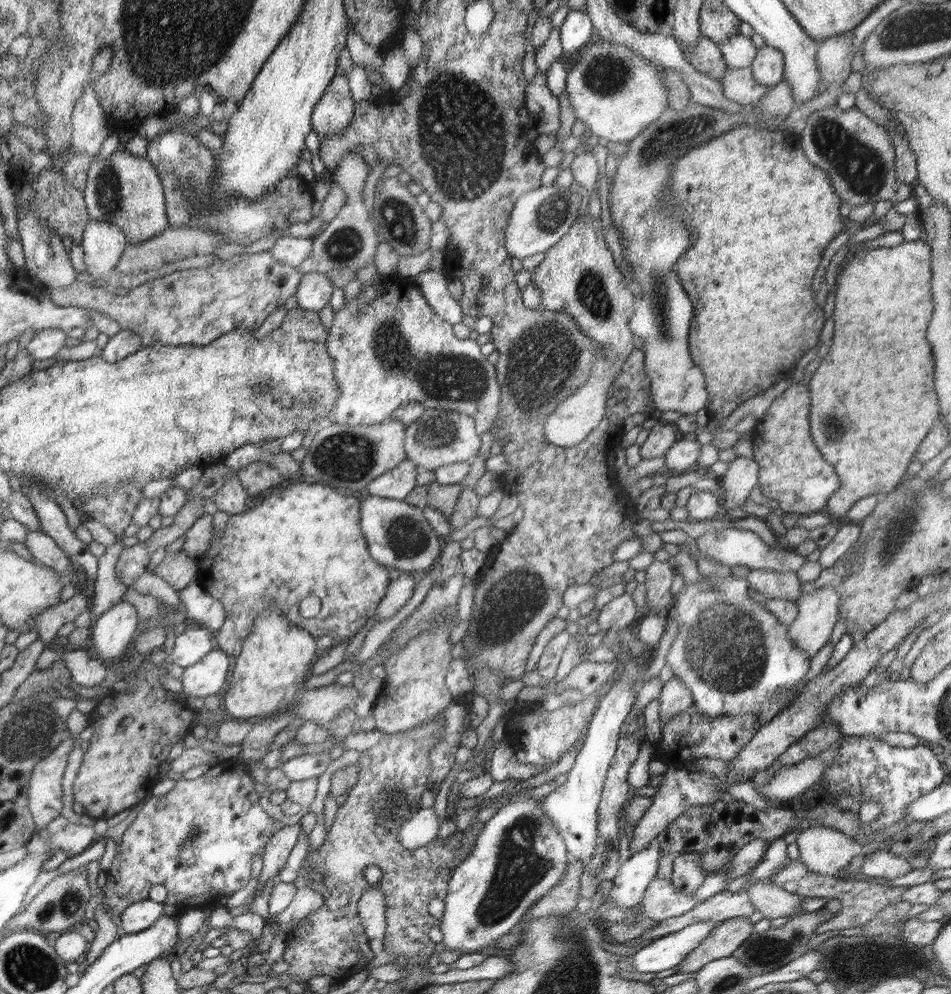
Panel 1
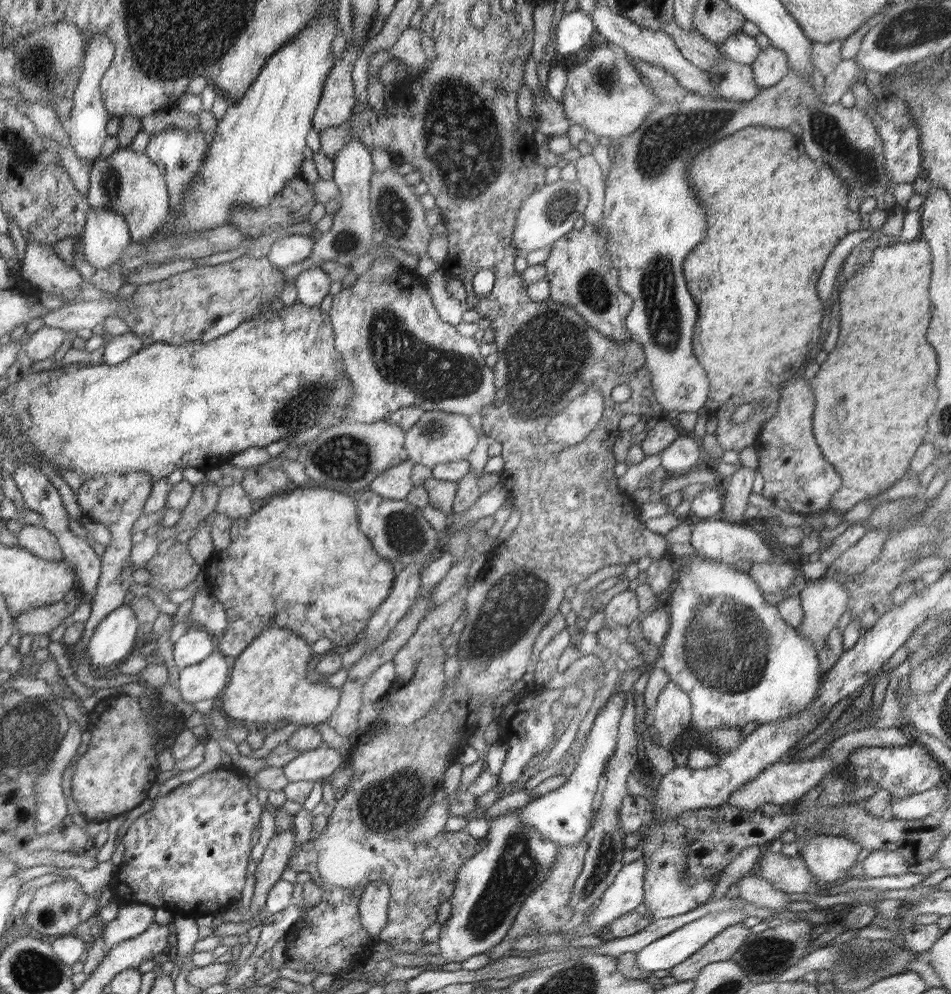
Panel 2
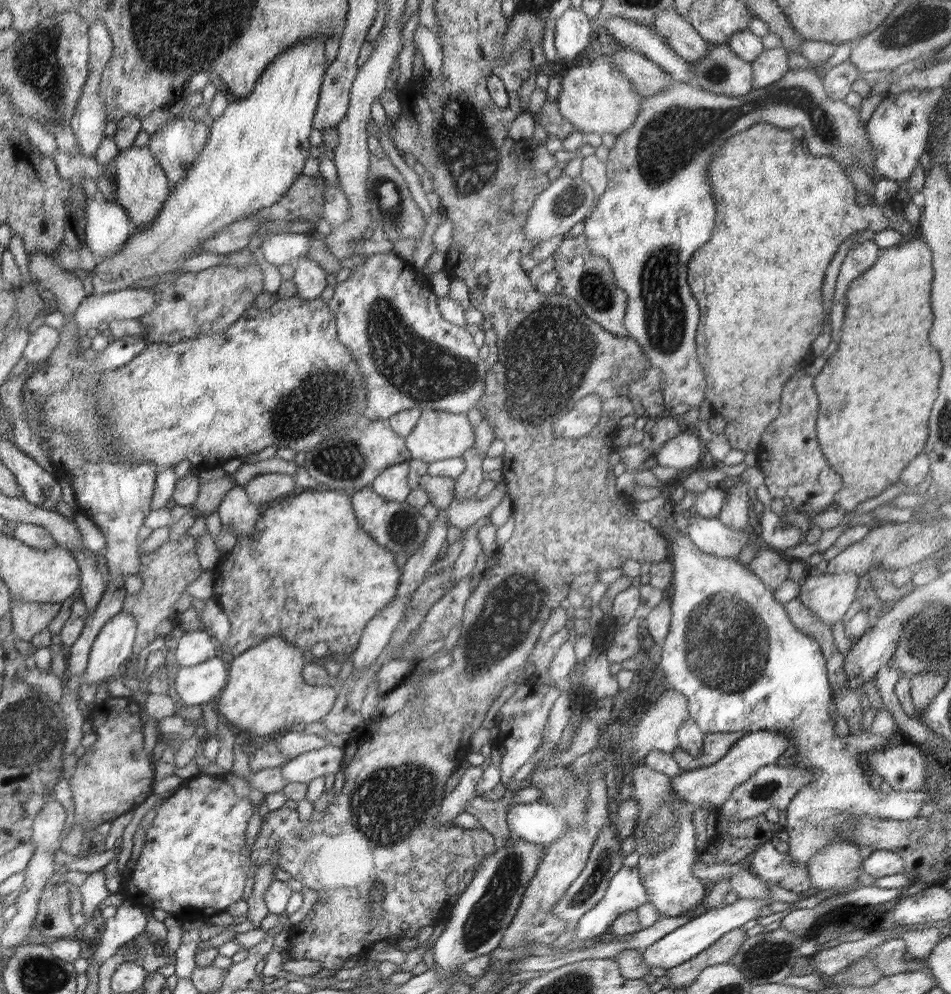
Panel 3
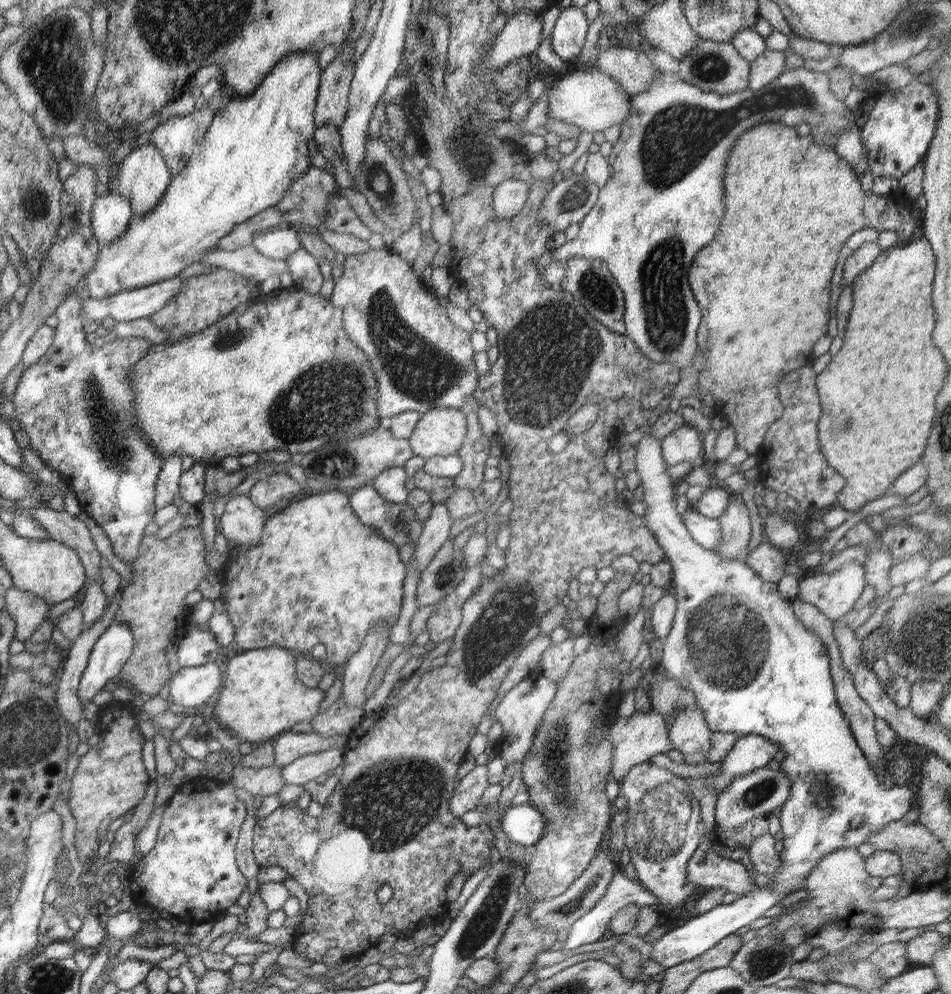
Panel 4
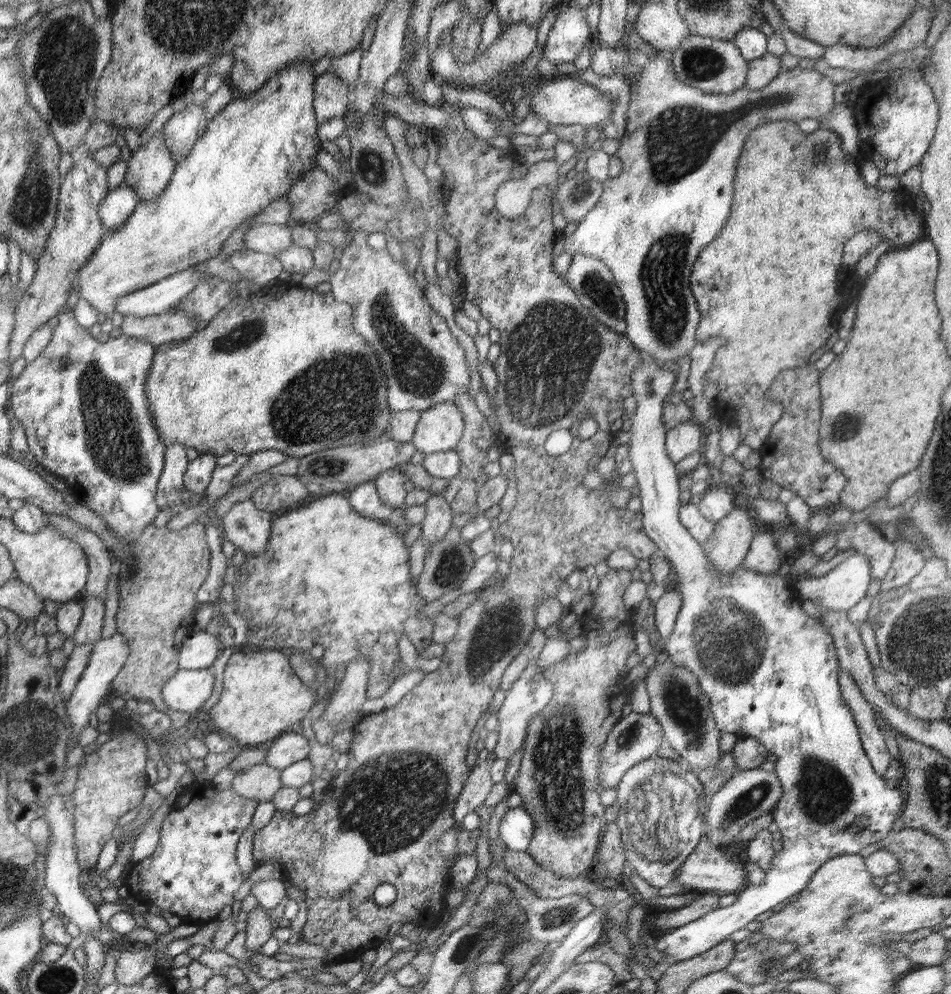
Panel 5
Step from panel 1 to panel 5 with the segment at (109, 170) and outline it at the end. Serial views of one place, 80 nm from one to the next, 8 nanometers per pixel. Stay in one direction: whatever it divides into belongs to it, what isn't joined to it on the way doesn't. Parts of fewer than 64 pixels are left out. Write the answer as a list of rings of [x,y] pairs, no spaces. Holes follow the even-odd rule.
[[[160,133],[132,152],[123,184],[135,190],[139,201],[152,201],[170,184],[175,166],[174,155]]]

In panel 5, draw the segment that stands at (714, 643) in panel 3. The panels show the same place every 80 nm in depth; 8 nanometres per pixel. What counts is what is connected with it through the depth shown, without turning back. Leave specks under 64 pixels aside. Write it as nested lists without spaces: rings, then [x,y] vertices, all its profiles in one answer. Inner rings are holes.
[[[645,357],[642,362],[637,366],[637,369],[632,373],[632,394],[638,406],[634,417],[630,418],[632,421],[632,428],[630,430],[630,442],[629,456],[631,464],[633,465],[633,472],[636,475],[636,486],[640,490],[641,500],[641,517],[643,520],[643,528],[647,533],[647,536],[656,544],[659,552],[673,568],[674,588],[680,590],[682,595],[682,606],[678,613],[673,631],[670,633],[668,640],[664,641],[665,648],[664,653],[669,655],[672,662],[675,662],[675,666],[683,666],[687,668],[692,674],[696,675],[698,685],[700,689],[706,693],[709,698],[709,707],[712,711],[712,716],[716,721],[716,726],[721,732],[729,732],[736,734],[740,737],[754,737],[764,745],[770,753],[775,754],[778,759],[775,763],[774,772],[777,774],[779,781],[783,788],[783,795],[780,797],[778,804],[772,810],[773,821],[776,822],[780,832],[782,833],[782,841],[780,847],[775,851],[772,857],[772,866],[766,871],[766,878],[760,885],[748,884],[740,894],[737,894],[737,900],[734,904],[726,906],[726,908],[719,907],[708,914],[704,914],[704,917],[698,918],[695,922],[690,922],[677,929],[672,929],[669,932],[658,934],[658,940],[655,947],[659,952],[664,955],[663,962],[669,967],[676,962],[695,958],[700,954],[706,953],[708,950],[714,948],[720,942],[729,940],[730,935],[734,932],[744,929],[748,923],[751,923],[757,916],[770,911],[773,907],[781,904],[787,898],[799,894],[806,888],[808,882],[812,879],[812,875],[820,869],[820,866],[824,864],[829,858],[841,855],[841,854],[858,854],[864,853],[868,846],[874,843],[880,842],[890,831],[896,819],[900,818],[903,806],[905,805],[905,796],[902,789],[896,786],[888,786],[888,782],[882,779],[882,775],[879,775],[871,765],[871,760],[864,752],[862,744],[860,744],[859,728],[854,722],[852,711],[848,708],[848,705],[844,702],[842,693],[840,692],[840,685],[838,683],[838,670],[840,670],[838,659],[836,658],[836,649],[833,643],[832,635],[827,631],[826,627],[822,625],[820,618],[812,618],[809,614],[802,610],[802,600],[797,595],[797,591],[794,586],[789,586],[782,576],[777,574],[760,574],[759,572],[748,570],[742,565],[735,568],[735,571],[731,573],[717,573],[714,569],[711,569],[708,555],[704,554],[704,548],[698,543],[691,535],[679,517],[680,510],[680,488],[679,477],[681,473],[676,471],[676,463],[668,457],[668,451],[666,451],[666,434],[667,430],[662,423],[662,416],[665,411],[665,406],[668,404],[668,398],[673,393],[673,386],[676,382],[677,375],[671,372],[665,364],[660,363],[658,360],[652,357]]]

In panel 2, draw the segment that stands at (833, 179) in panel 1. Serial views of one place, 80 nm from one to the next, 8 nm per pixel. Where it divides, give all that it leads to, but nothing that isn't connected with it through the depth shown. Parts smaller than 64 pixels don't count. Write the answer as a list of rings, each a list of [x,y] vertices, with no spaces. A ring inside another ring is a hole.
[[[793,70],[774,86],[761,89],[748,102],[736,102],[722,97],[702,98],[699,94],[686,90],[681,102],[659,102],[638,130],[630,136],[614,141],[617,149],[616,157],[611,160],[611,167],[606,177],[603,220],[600,222],[604,221],[608,229],[610,238],[607,249],[620,271],[622,289],[633,298],[632,310],[626,317],[626,328],[631,332],[632,339],[642,345],[645,368],[651,374],[654,396],[660,407],[668,413],[673,410],[678,410],[679,413],[698,413],[705,406],[709,394],[706,371],[694,356],[692,346],[692,334],[698,310],[682,276],[684,258],[696,248],[696,242],[704,238],[704,207],[698,204],[700,201],[694,193],[694,188],[689,184],[687,166],[701,150],[747,126],[777,125],[785,128],[792,123],[800,124],[803,128],[800,137],[808,156],[814,162],[828,164],[833,172],[848,184],[850,194],[857,196],[861,203],[868,196],[877,199],[888,194],[892,204],[904,207],[914,194],[911,183],[898,184],[891,181],[886,170],[885,148],[870,114],[855,106],[844,107],[840,102],[838,104],[821,102],[819,95],[814,93],[812,81]]]

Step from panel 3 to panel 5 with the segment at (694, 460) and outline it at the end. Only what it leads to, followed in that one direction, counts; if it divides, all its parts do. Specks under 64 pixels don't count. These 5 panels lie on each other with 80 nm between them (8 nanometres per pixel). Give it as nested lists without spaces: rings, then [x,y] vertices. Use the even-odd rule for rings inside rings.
[[[692,420],[667,430],[666,451],[668,451],[668,457],[674,463],[679,463],[694,452],[702,450],[705,435],[703,427]]]

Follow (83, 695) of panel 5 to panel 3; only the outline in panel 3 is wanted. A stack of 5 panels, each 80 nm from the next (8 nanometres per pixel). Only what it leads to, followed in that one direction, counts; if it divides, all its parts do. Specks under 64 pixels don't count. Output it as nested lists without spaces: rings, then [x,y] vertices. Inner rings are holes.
[[[123,610],[115,614],[91,646],[84,683],[102,685],[117,678],[122,673],[122,666],[135,655],[136,633],[137,622],[131,614]]]

